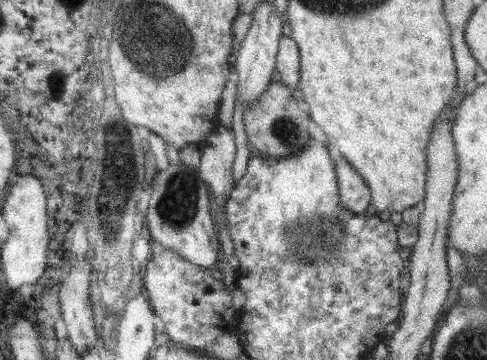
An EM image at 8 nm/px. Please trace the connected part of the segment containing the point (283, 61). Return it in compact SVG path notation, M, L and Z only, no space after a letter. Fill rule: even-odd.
M282 35L277 52L275 70L279 81L289 89L298 89L301 75L300 53L296 41L290 36Z

